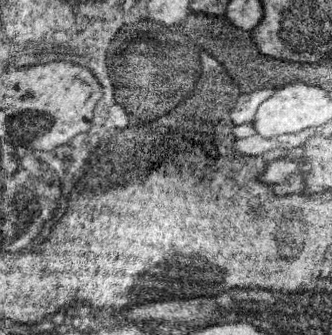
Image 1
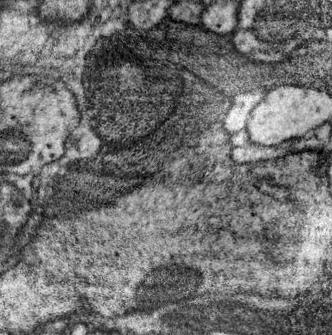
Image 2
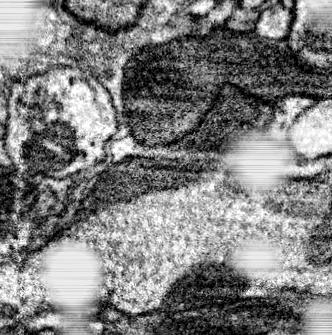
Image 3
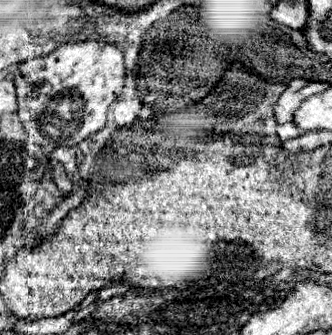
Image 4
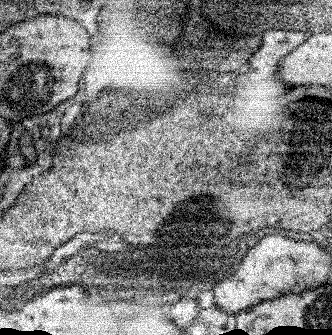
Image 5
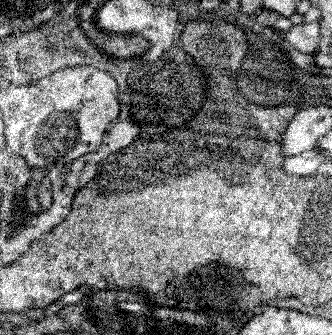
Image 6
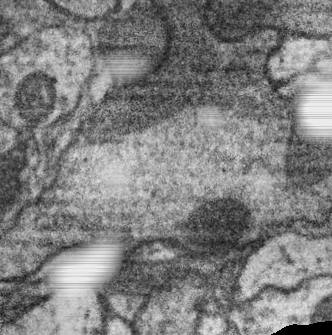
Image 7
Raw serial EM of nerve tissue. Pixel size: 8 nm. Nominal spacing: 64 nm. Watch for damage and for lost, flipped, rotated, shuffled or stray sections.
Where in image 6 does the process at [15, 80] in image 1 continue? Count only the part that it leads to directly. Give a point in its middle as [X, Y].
[53, 122]

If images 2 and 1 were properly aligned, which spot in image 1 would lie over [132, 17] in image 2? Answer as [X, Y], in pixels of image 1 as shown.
[164, 7]

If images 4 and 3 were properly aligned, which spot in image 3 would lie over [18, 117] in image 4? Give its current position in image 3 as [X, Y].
[9, 146]

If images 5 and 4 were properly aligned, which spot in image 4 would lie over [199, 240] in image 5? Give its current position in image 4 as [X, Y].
[237, 275]

